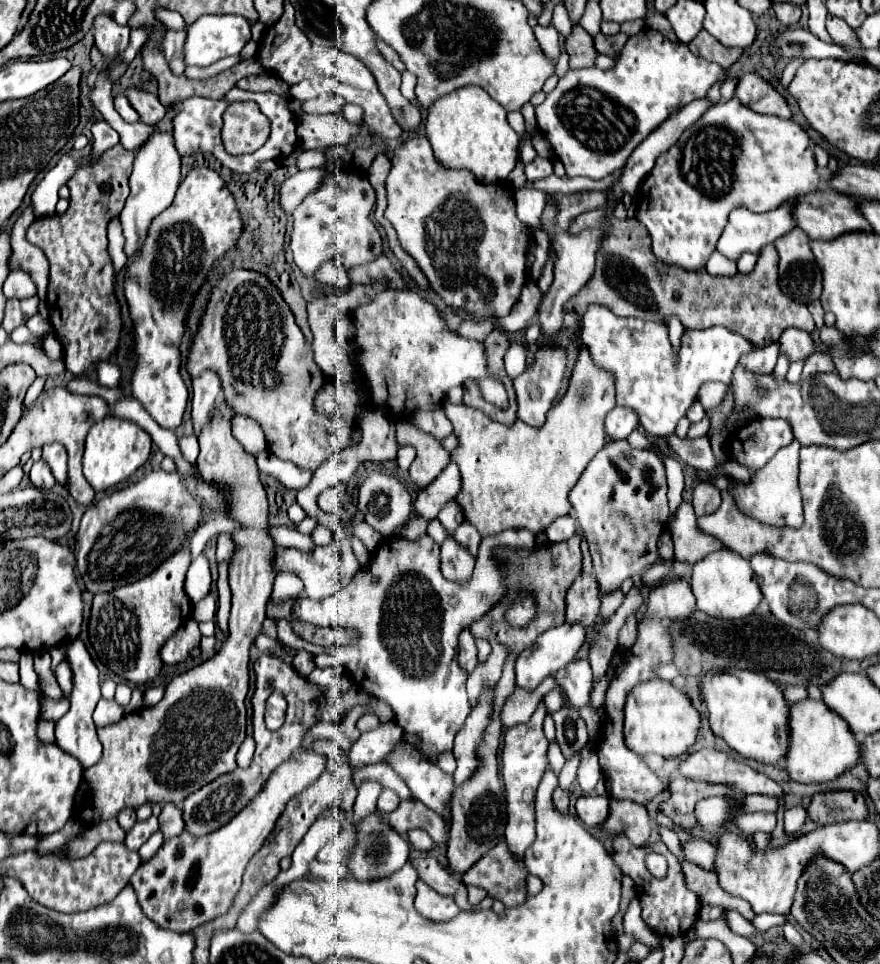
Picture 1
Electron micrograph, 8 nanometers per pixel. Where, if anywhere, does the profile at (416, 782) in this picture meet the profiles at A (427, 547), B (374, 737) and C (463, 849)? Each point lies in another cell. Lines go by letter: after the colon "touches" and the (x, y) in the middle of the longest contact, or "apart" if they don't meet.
A: touches (423, 756)
B: touches (392, 750)
C: touches (450, 800)

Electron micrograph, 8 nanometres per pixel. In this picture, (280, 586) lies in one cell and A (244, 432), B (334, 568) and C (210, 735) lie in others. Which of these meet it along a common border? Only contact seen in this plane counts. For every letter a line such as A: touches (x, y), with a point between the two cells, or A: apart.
A: apart
B: touches (299, 578)
C: touches (273, 584)

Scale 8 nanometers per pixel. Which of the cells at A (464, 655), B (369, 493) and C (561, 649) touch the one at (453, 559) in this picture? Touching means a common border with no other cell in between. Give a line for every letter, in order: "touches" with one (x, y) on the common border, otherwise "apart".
A: apart
B: apart
C: apart

